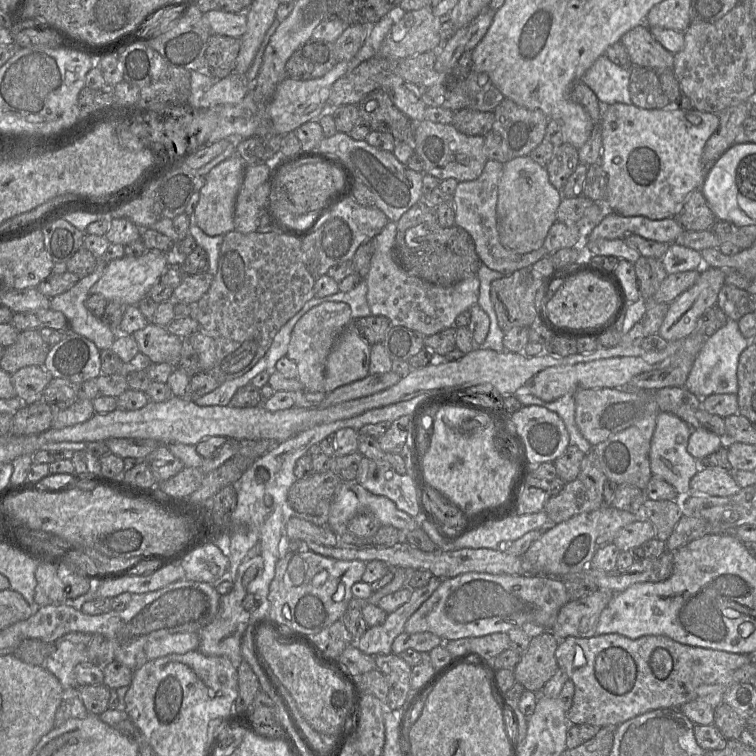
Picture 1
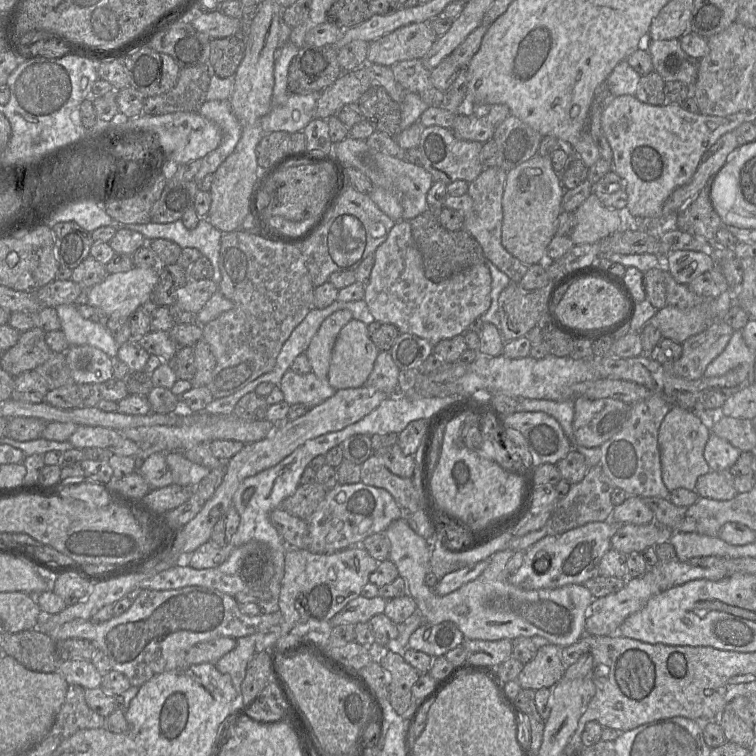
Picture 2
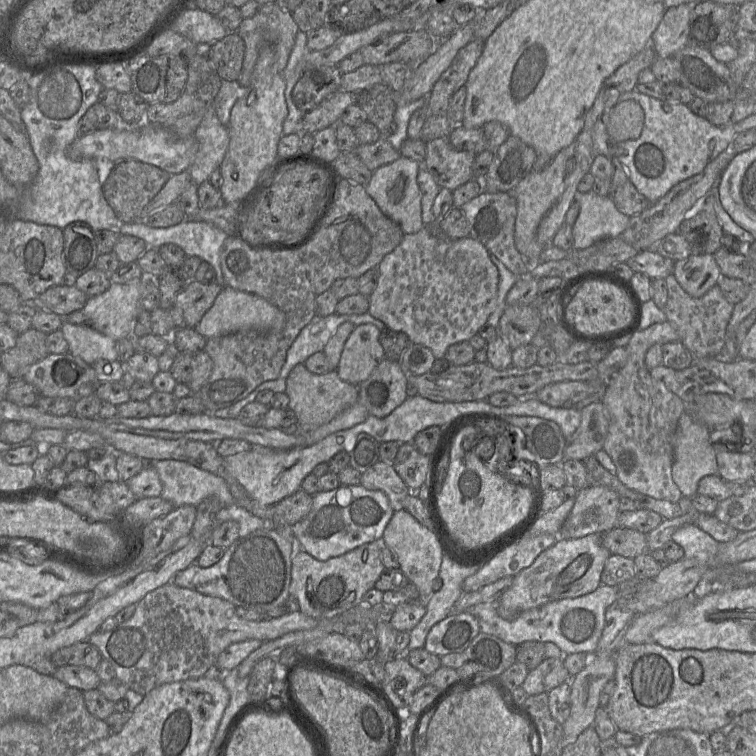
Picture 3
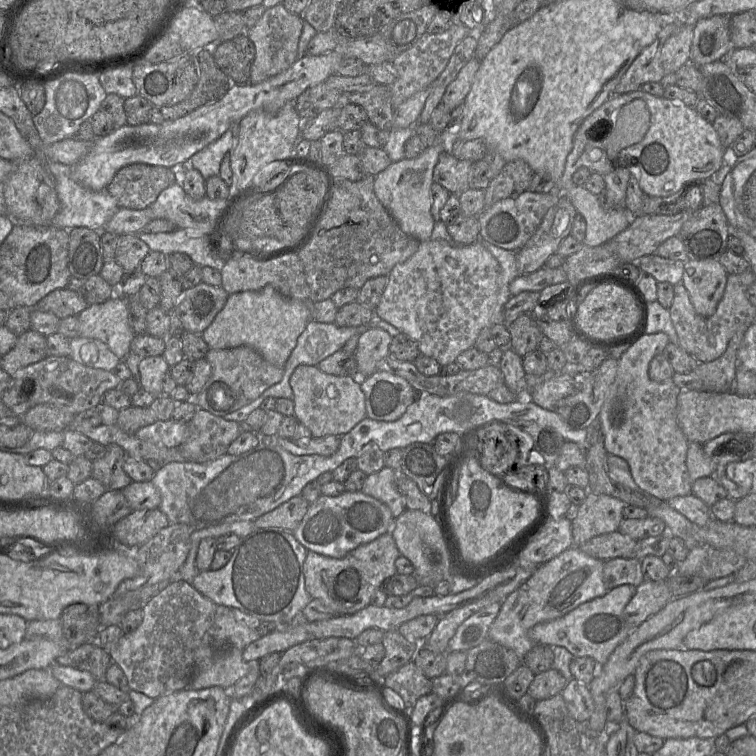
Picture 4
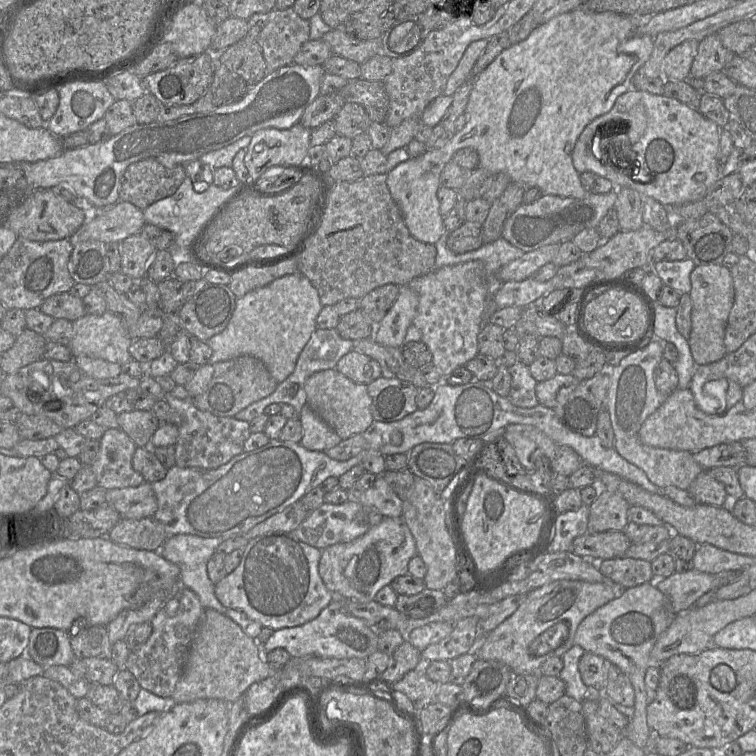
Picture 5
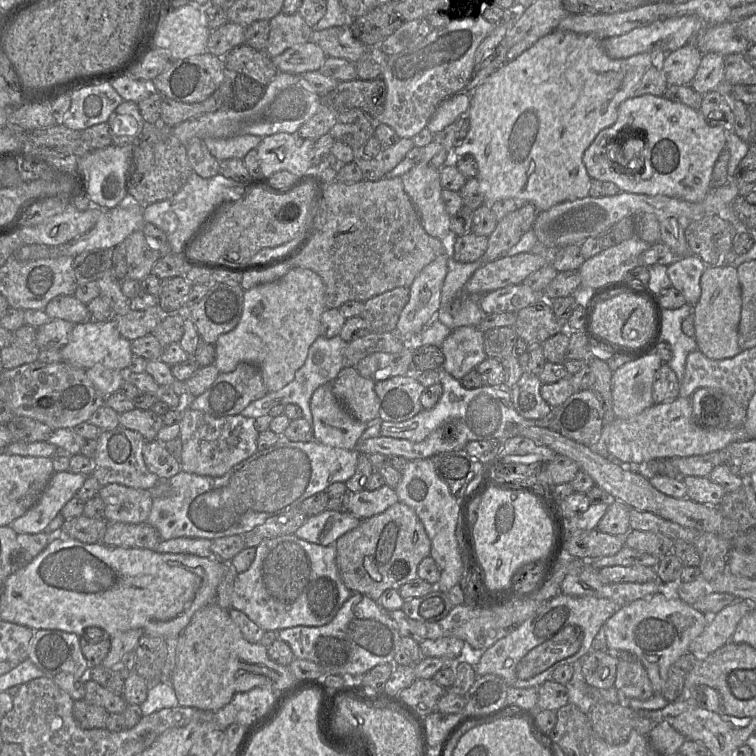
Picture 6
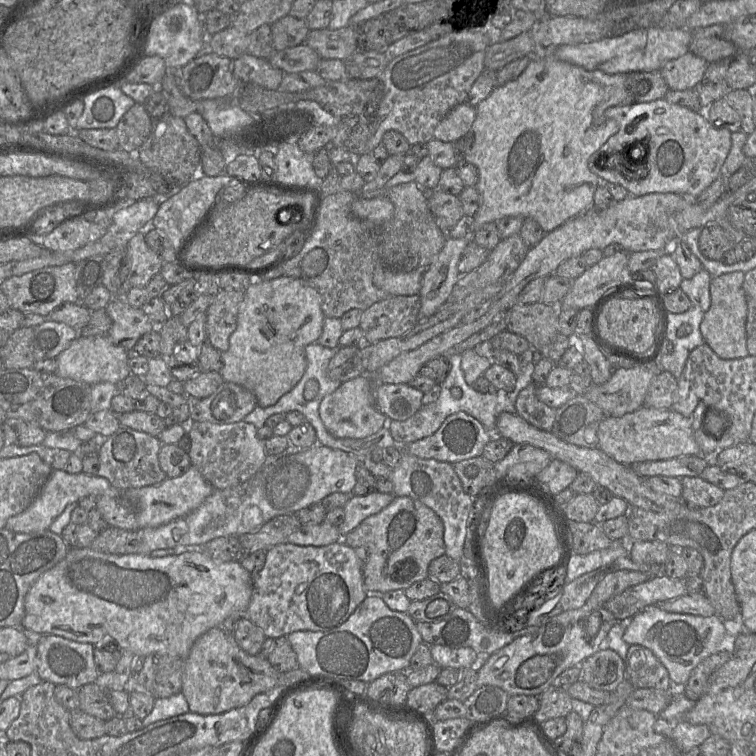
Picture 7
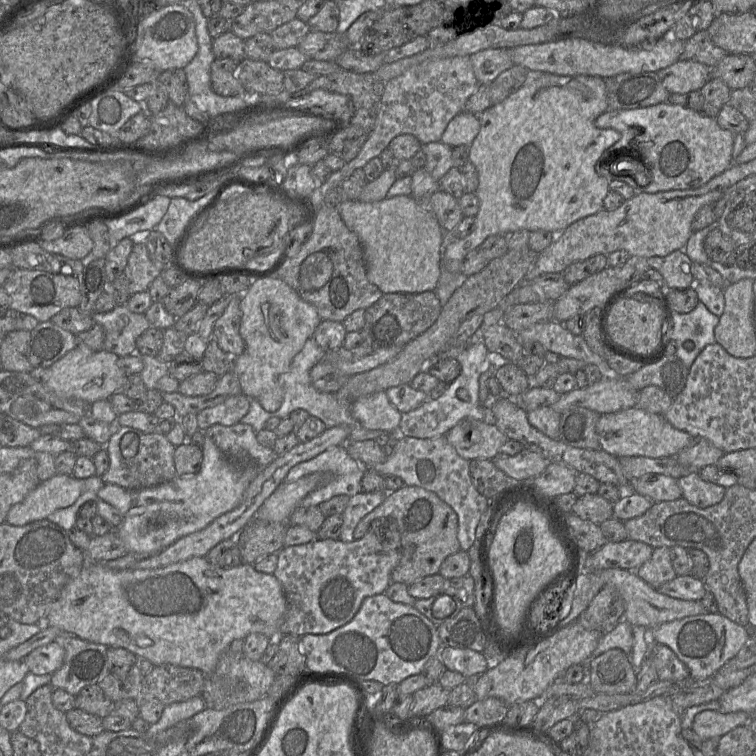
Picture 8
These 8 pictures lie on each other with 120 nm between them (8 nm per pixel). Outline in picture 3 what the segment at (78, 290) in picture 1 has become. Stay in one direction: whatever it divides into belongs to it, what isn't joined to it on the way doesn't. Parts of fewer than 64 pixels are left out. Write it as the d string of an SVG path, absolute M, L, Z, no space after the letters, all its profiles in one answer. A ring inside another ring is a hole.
M63 319L60 330L69 345L69 353L87 364L99 359L118 360L116 341L90 325L75 325Z

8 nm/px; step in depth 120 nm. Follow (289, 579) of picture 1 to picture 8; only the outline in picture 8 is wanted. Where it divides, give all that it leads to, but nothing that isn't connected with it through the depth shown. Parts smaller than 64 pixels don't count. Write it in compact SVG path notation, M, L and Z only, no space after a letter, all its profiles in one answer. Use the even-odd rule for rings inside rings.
M407 485L389 492L384 502L357 524L354 540L363 538L371 524L380 518L393 518L401 535L401 559L391 574L391 582L410 585L426 576L437 574L444 559L460 550L457 538L458 516L434 492Z

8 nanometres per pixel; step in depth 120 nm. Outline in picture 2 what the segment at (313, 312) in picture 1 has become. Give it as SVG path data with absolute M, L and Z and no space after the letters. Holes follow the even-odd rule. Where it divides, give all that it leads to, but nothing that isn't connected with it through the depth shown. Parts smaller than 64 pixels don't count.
M347 309L329 315L312 338L305 354L312 372L319 378L327 378L332 351L341 329L353 319Z

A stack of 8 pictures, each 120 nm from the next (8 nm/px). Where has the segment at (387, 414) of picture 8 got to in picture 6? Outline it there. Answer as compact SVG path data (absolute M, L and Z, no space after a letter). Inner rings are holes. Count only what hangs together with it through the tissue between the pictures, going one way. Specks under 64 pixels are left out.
M331 384L314 391L310 408L314 440L327 446L354 450L368 427L345 408L334 395Z

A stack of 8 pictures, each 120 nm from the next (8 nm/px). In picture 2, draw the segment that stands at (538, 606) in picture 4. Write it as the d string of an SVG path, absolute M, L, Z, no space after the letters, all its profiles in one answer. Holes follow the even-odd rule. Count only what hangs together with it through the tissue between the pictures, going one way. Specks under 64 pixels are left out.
M613 521L591 522L562 534L546 535L528 548L523 563L509 582L526 590L554 589L570 584L584 585L590 578L599 575L599 563L610 550L611 538L618 524Z

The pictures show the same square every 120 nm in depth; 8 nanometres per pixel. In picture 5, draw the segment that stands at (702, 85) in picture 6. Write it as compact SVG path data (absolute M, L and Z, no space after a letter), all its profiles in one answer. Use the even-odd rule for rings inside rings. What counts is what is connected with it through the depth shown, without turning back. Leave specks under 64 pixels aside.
M718 34L705 37L699 42L690 78L703 79L713 72L724 71L733 56L734 54L723 46Z

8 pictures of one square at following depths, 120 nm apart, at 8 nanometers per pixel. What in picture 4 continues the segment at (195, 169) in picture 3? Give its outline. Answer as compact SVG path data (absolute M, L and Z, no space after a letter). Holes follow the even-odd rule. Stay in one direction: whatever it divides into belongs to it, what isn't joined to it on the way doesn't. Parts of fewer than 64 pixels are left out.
M227 130L220 138L194 154L188 166L196 169L206 180L219 174L221 162L235 147L237 135L233 136L231 130Z

